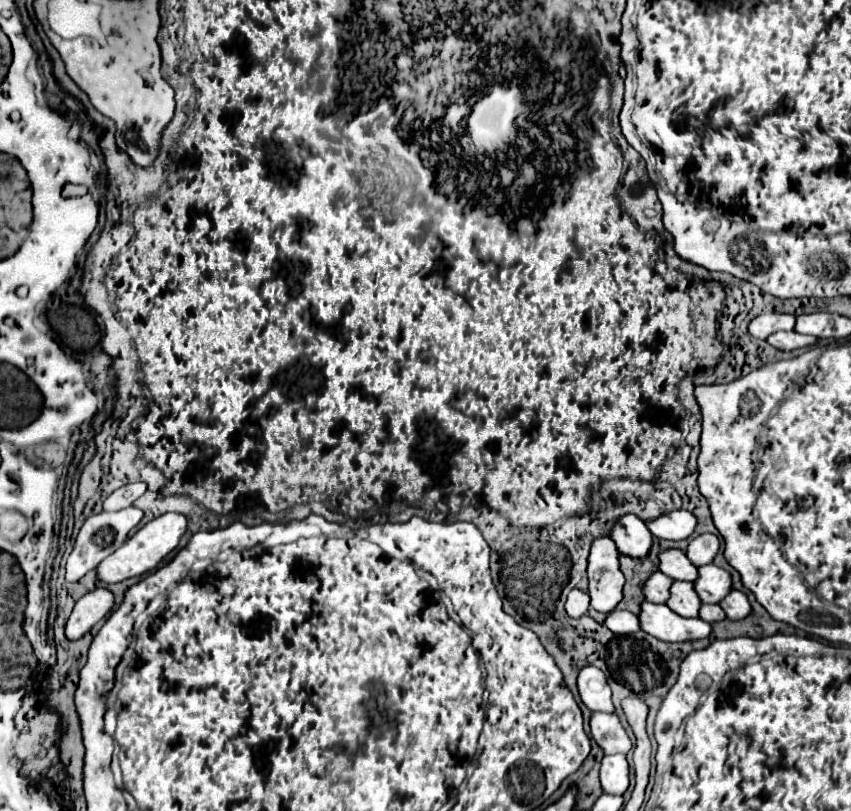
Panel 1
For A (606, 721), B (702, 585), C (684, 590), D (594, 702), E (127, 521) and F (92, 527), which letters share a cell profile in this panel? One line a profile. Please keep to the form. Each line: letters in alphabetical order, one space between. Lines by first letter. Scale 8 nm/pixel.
A
B
C
D
E F

